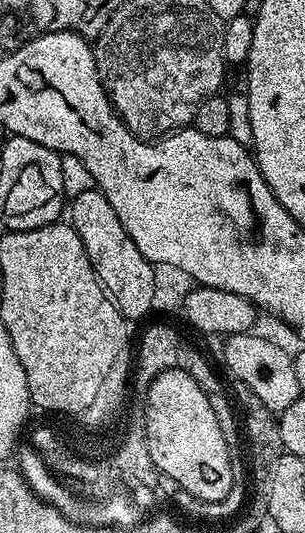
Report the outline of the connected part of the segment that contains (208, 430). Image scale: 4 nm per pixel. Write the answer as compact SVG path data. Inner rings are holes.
M162 370L151 386L146 388L146 430L148 452L151 453L152 464L163 479L171 478L192 496L196 496L205 504L219 502L228 496L232 488L232 460L230 459L230 443L226 441L224 432L220 432L220 420L216 420L216 412L212 412L212 404L196 384L196 380L183 370Z

